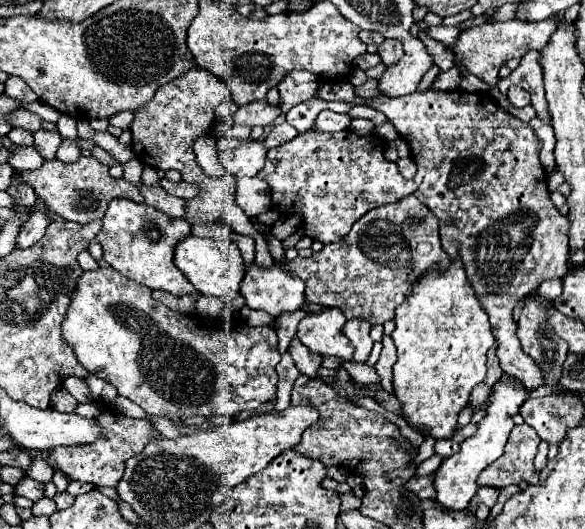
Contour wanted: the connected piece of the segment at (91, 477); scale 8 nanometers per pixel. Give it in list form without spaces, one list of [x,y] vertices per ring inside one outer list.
[[[99,403],[101,415],[93,421],[101,427],[101,437],[89,445],[71,445],[71,447],[53,447],[49,451],[51,463],[63,471],[71,481],[85,481],[93,485],[117,487],[123,477],[125,461],[137,455],[153,439],[153,421],[151,419],[131,419],[117,413],[109,403]]]

